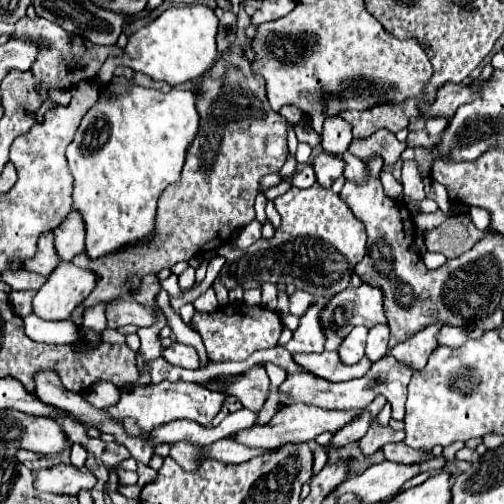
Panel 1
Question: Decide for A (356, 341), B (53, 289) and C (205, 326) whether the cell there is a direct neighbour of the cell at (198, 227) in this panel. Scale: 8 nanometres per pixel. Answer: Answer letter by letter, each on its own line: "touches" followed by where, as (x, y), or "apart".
A: apart
B: touches (90, 291)
C: apart

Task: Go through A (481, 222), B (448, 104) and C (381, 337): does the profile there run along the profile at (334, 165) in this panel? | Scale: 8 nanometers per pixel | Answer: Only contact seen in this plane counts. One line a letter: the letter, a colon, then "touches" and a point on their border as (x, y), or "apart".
A: apart
B: apart
C: apart

